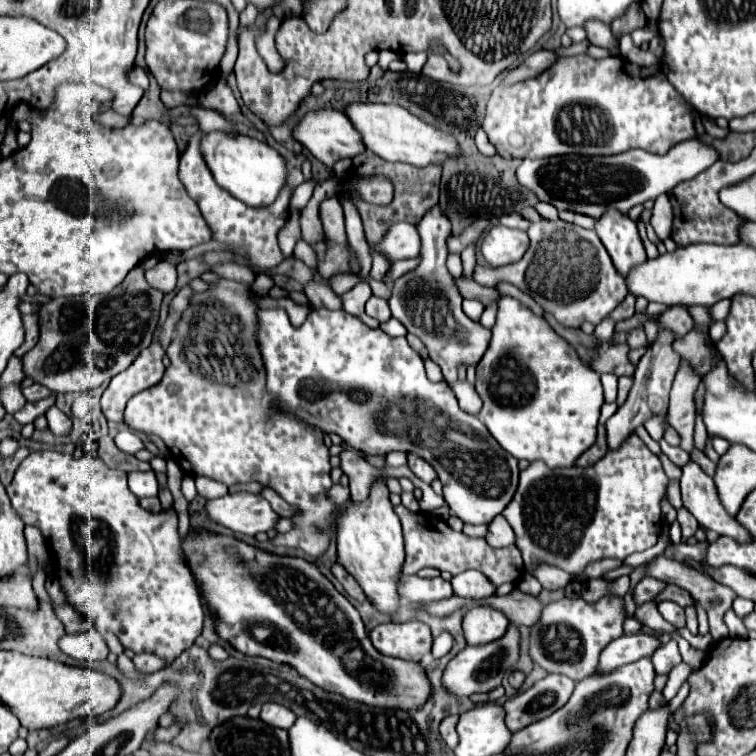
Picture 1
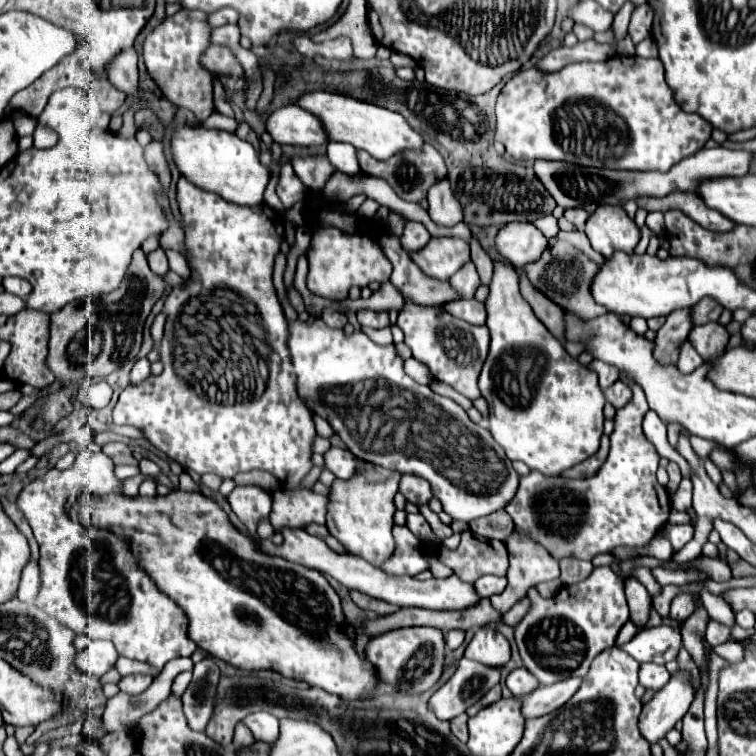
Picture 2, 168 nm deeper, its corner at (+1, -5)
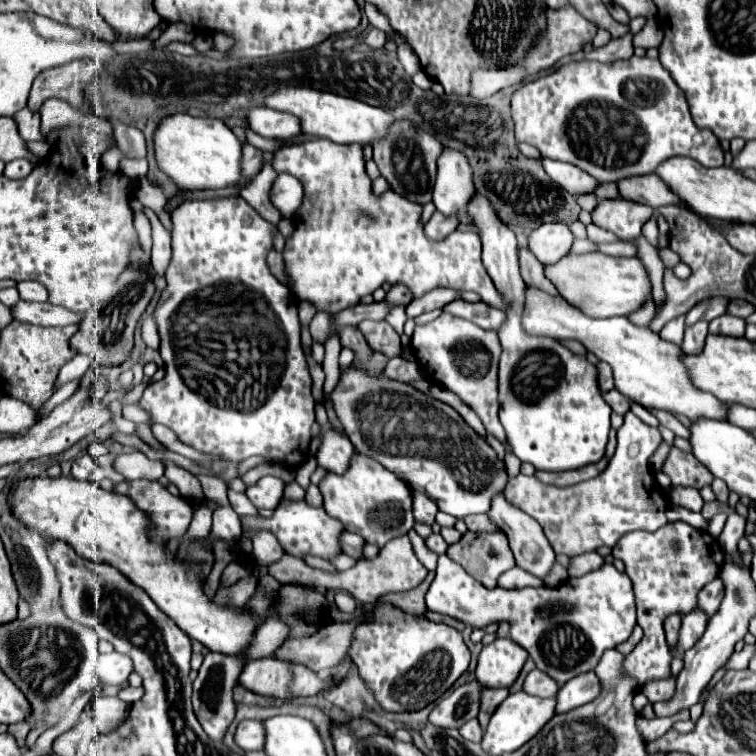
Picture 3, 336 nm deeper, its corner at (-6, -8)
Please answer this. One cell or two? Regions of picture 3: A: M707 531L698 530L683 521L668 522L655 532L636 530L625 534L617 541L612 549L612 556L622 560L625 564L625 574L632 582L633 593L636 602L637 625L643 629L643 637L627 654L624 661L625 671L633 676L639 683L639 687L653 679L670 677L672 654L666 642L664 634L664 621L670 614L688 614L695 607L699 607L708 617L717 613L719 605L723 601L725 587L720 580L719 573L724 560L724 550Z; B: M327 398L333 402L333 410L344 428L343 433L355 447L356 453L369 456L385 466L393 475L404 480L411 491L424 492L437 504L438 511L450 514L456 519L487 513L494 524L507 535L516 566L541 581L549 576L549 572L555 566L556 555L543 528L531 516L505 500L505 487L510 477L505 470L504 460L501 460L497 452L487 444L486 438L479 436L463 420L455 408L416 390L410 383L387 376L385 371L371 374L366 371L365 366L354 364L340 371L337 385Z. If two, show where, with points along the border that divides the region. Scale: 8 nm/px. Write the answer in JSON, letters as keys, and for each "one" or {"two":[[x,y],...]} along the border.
{"A":{"two":[[718,576],[716,575],[696,594],[697,606]]},"B":{"two":[[503,495],[497,494],[492,499],[488,513]]}}

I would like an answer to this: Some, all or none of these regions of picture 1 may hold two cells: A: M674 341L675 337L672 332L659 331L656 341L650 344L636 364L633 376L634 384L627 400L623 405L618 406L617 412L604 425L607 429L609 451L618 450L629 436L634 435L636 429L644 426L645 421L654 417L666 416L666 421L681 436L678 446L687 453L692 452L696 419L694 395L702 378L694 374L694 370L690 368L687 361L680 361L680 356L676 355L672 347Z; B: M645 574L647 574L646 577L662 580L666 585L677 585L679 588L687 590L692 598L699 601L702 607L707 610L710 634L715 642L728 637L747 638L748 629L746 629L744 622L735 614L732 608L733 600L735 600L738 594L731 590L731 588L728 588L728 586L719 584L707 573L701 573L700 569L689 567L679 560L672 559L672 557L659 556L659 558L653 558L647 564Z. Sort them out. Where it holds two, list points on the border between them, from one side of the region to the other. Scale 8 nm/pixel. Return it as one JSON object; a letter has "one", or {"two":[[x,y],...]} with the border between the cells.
{"A":{"two":[[681,362],[677,366],[672,380],[666,415]]},"B":{"two":[[731,608],[722,617],[729,636]]}}

